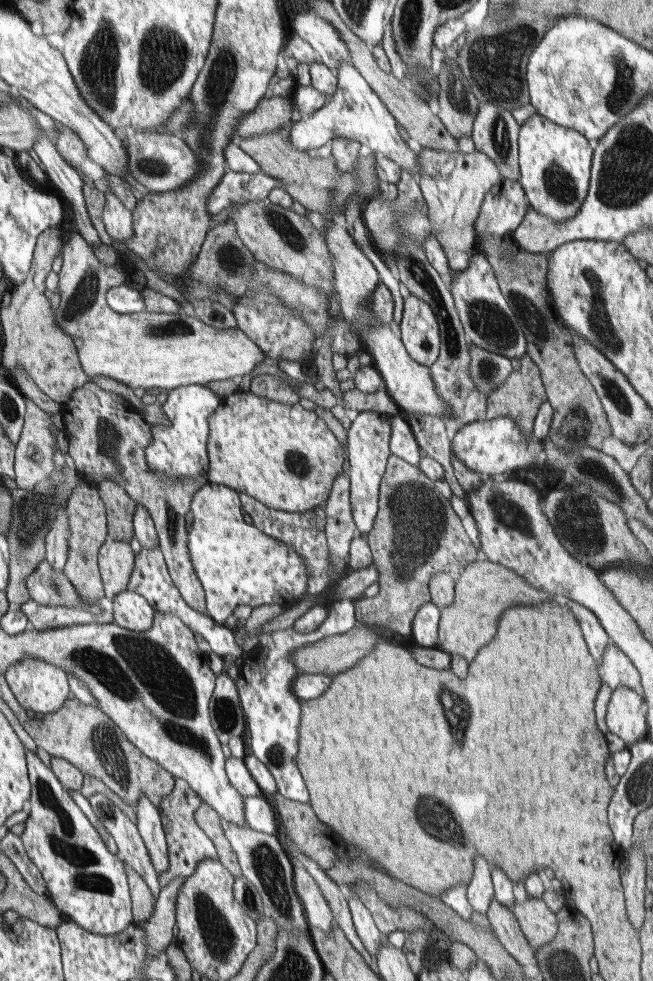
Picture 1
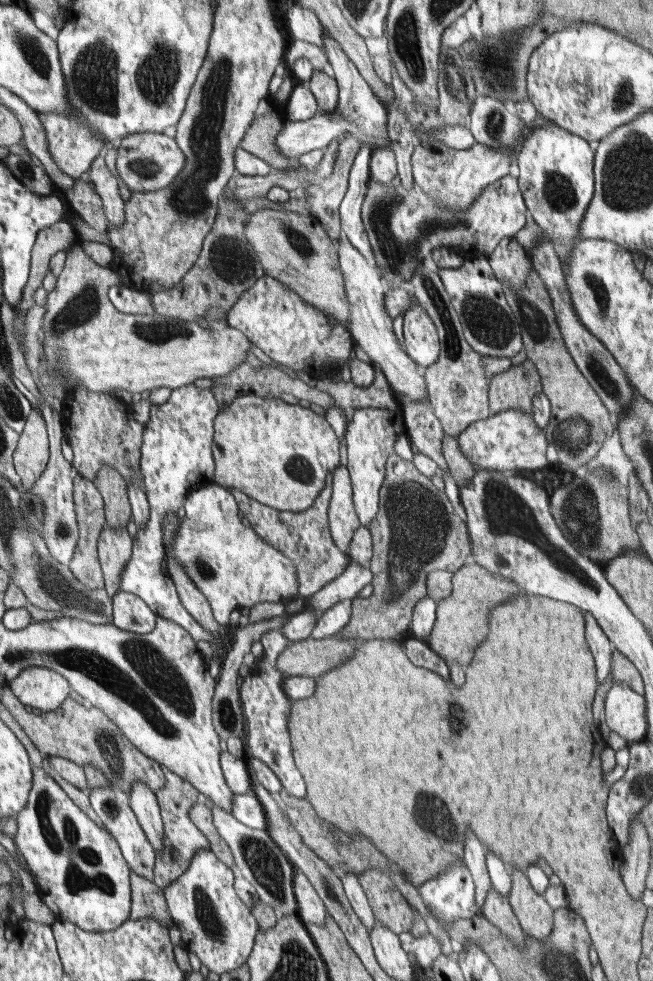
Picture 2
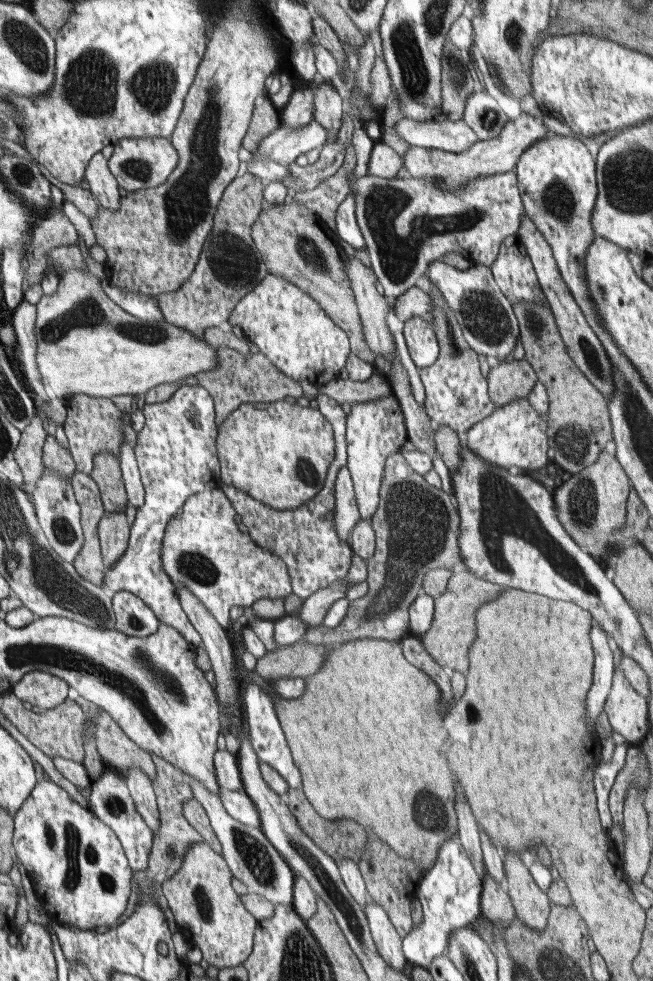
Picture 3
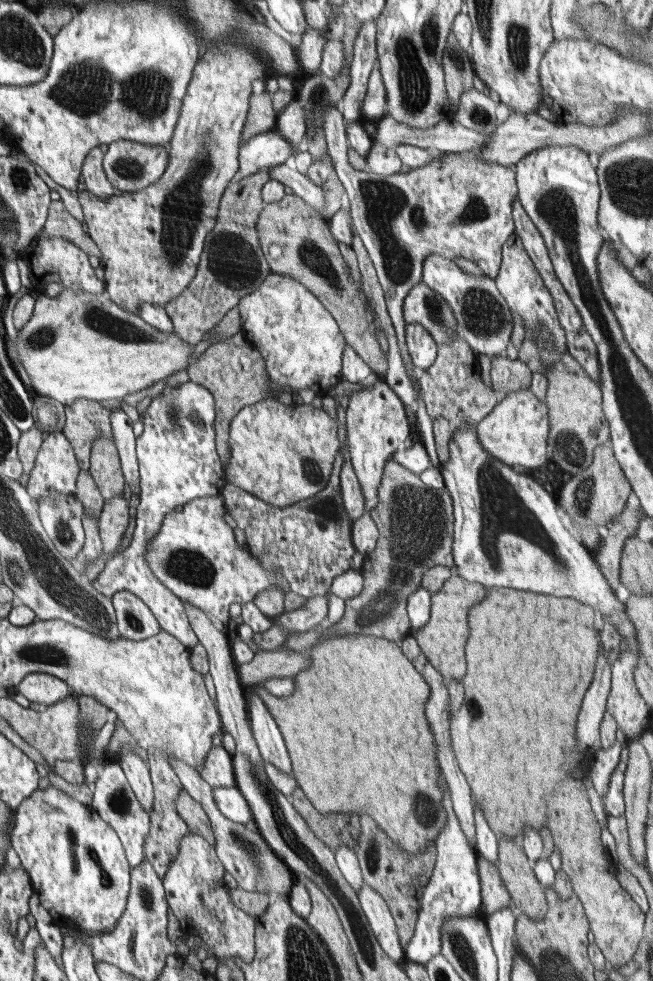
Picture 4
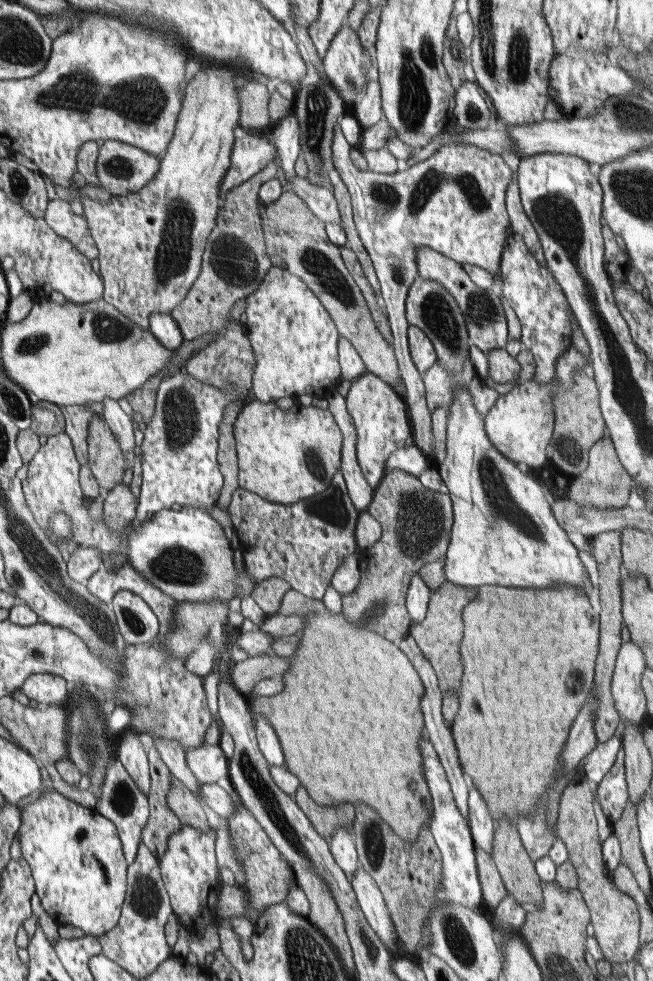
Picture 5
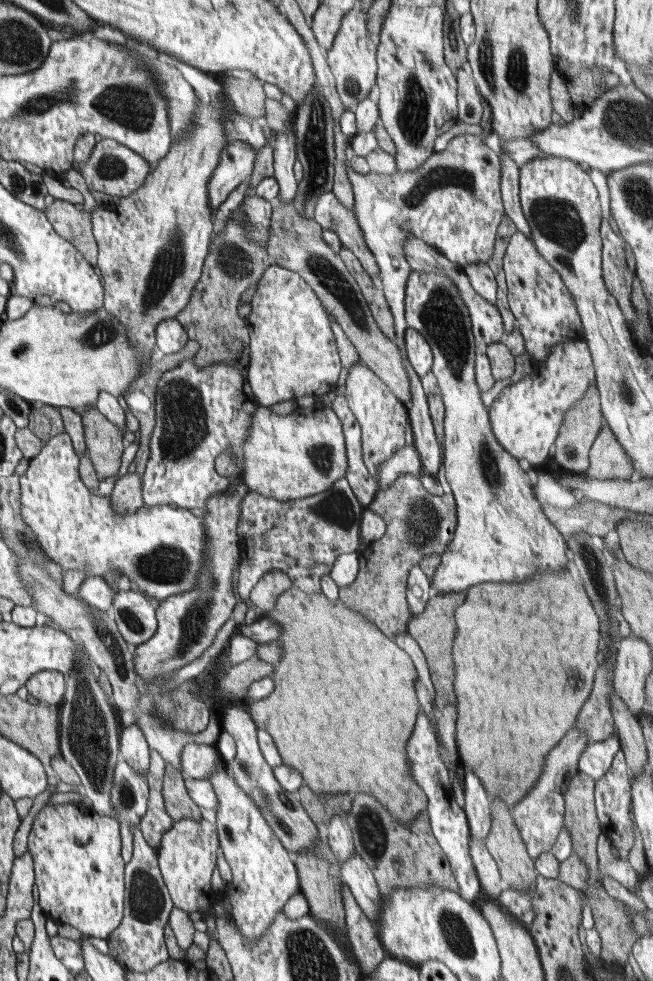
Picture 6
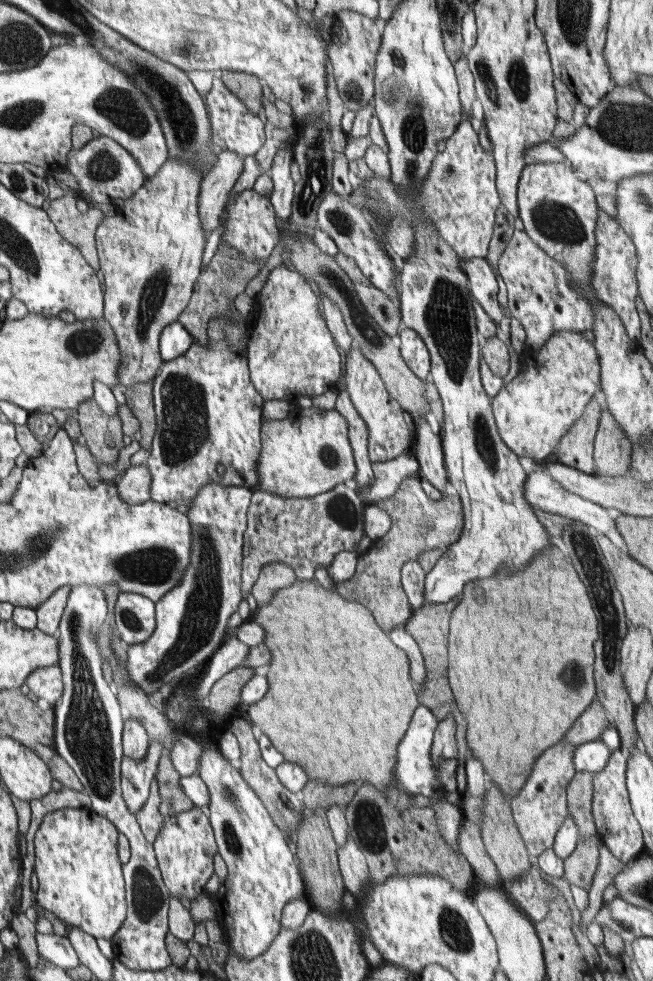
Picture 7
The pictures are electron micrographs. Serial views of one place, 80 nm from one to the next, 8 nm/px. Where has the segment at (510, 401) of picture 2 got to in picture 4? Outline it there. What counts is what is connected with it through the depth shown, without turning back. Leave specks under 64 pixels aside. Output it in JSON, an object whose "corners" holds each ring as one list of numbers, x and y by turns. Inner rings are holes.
{"corners":[[505,355,491,358,491,381,498,397,509,392,528,389,531,386,533,372,520,360,508,360]]}

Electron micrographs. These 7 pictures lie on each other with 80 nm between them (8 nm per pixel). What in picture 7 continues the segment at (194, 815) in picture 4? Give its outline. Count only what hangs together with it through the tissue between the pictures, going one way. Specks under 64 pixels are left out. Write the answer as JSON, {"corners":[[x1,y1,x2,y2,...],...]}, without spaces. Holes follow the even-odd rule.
{"corners":[[162,754,159,761,159,769,156,773,156,781,159,784,159,795,161,803,159,806,160,814,164,817,174,816,176,813,183,813,196,807,195,803,188,798,187,793,183,790,180,778,176,771,175,764,169,756]]}

